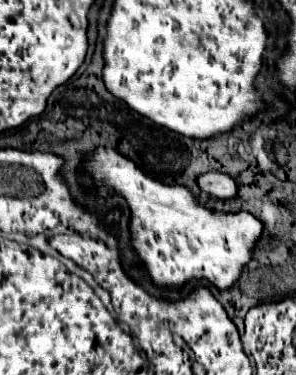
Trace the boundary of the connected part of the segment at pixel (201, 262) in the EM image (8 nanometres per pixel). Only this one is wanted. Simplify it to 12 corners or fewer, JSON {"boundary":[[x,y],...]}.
{"boundary":[[112,148],[82,162],[128,202],[156,286],[230,288],[264,228],[212,212]]}

